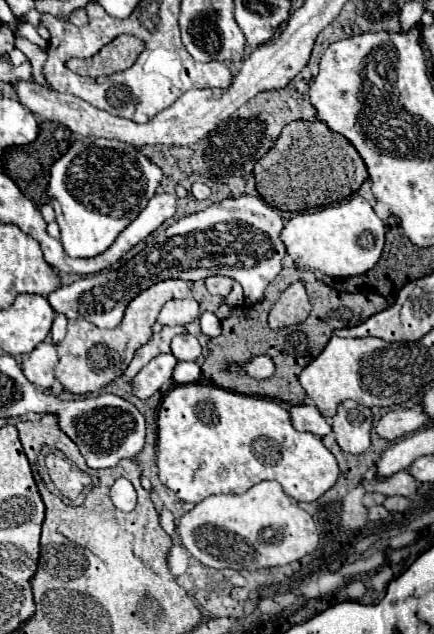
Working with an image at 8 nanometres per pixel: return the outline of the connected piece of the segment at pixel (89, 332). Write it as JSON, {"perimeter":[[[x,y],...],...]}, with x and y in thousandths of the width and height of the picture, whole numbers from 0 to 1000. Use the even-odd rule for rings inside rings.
{"perimeter":[[[376,442],[353,448],[343,457],[325,461],[293,483],[283,508],[260,521],[233,521],[210,508],[200,508],[196,502],[164,505],[150,533],[136,543],[127,543],[136,558],[136,574],[127,580],[131,599],[164,621],[196,625],[210,618],[228,618],[293,584],[311,552],[325,549],[348,533],[348,517],[362,505],[371,483],[394,470],[431,470],[431,467],[435,467],[435,448],[426,442]]]}

